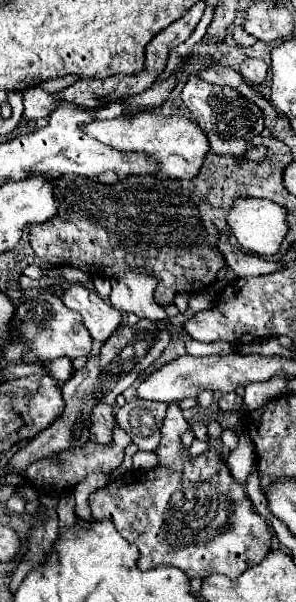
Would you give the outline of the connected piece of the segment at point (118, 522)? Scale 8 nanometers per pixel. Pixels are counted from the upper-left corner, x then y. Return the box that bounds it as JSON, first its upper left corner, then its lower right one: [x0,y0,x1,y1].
[89,402,271,580]

